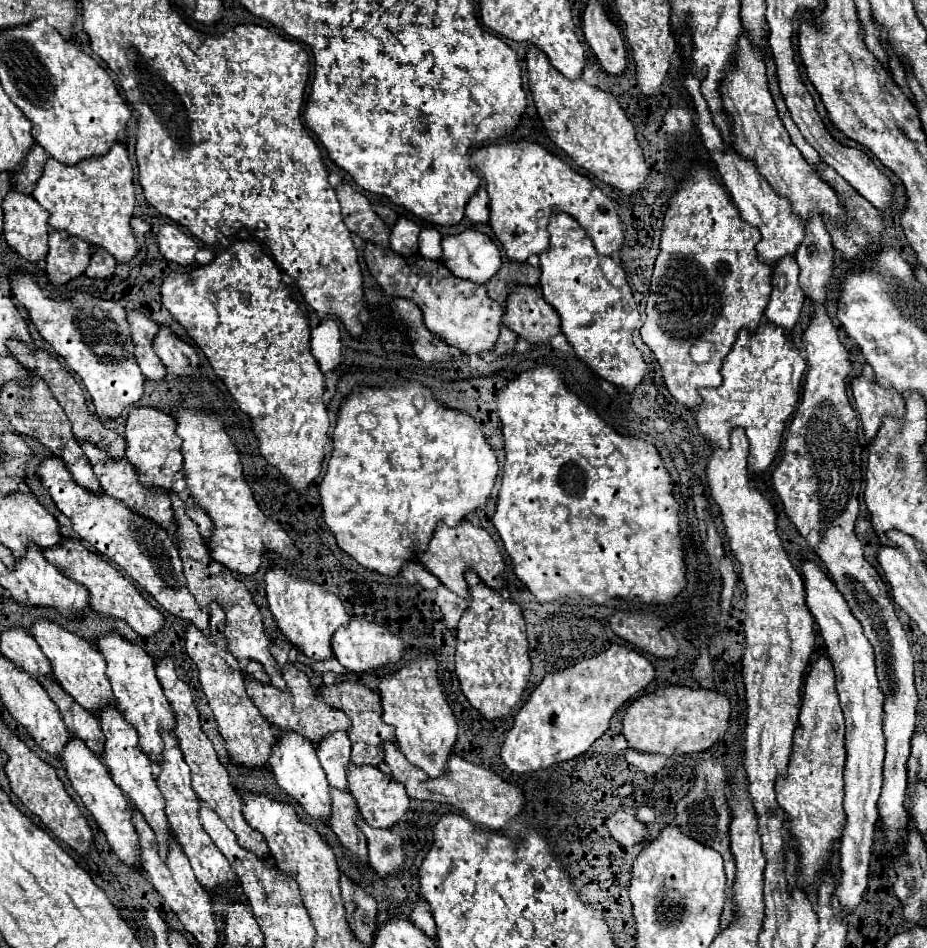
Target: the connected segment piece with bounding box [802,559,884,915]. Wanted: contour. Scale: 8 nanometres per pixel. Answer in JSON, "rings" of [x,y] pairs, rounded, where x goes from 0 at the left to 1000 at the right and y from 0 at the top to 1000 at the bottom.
{"rings":[[[865,592],[865,609],[869,617],[869,638],[878,649],[889,672],[893,691],[902,708],[902,729],[906,735],[913,763],[913,807],[910,807],[910,855],[915,860],[913,877],[906,889],[906,925],[900,944],[908,965],[919,963],[936,936],[939,906],[943,891],[943,874],[947,866],[947,841],[951,830],[954,775],[951,775],[951,729],[945,716],[943,685],[932,672],[930,657],[917,647],[917,640],[895,609],[878,594]]]}

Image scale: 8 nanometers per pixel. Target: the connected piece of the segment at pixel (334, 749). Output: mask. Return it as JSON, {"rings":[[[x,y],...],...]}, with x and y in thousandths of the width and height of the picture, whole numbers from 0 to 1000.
{"rings":[[[358,771],[343,784],[341,792],[354,826],[358,830],[373,832],[373,805],[378,805],[375,771]]]}

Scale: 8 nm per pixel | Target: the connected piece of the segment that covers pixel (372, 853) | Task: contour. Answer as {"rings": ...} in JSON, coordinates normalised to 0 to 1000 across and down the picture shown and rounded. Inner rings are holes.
{"rings":[[[391,864],[386,866],[386,870],[397,883],[397,906],[401,915],[408,919],[408,923],[410,925],[431,923],[431,917],[436,912],[436,898],[431,883],[421,877],[399,874]]]}

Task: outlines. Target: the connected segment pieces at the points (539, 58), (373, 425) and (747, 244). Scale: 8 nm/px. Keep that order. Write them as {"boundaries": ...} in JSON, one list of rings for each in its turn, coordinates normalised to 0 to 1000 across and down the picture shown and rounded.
{"boundaries":[[[[570,50],[567,56],[572,96],[587,130],[591,145],[606,155],[626,176],[643,185],[647,191],[680,206],[690,199],[699,185],[693,155],[686,149],[686,138],[665,102],[656,96],[634,90],[628,81],[608,81],[580,50]]],[[[429,400],[429,402],[421,402],[416,406],[410,406],[410,408],[397,408],[397,406],[384,406],[380,410],[378,417],[373,417],[367,425],[367,431],[365,431],[365,446],[362,446],[362,453],[358,457],[358,465],[360,465],[360,474],[358,474],[358,480],[356,480],[356,486],[354,486],[354,497],[347,505],[347,509],[343,512],[343,520],[345,520],[345,528],[347,528],[347,545],[352,550],[352,554],[356,556],[356,560],[360,562],[362,566],[362,573],[369,581],[373,581],[375,585],[380,585],[391,598],[395,600],[401,600],[401,602],[408,602],[412,607],[429,607],[431,598],[447,590],[449,585],[449,579],[460,579],[462,571],[466,569],[466,562],[468,562],[468,556],[472,550],[479,550],[481,554],[494,554],[496,547],[501,547],[507,539],[520,535],[524,531],[524,526],[529,524],[531,520],[531,514],[533,514],[533,507],[535,507],[535,501],[537,501],[537,484],[535,484],[535,478],[531,474],[531,469],[526,467],[526,463],[522,461],[522,457],[518,455],[518,446],[501,436],[501,434],[492,434],[492,431],[485,431],[485,429],[479,429],[470,419],[468,419],[468,412],[462,410],[460,406],[451,404],[451,402],[438,402],[438,400]]],[[[759,174],[749,176],[731,197],[731,204],[725,208],[716,227],[712,269],[706,280],[701,311],[697,318],[697,341],[690,345],[690,355],[708,374],[723,417],[738,429],[753,431],[757,425],[755,410],[779,406],[777,387],[794,362],[796,349],[816,349],[822,343],[822,332],[833,309],[833,282],[818,277],[818,254],[820,246],[816,239],[809,239],[798,231],[794,216],[785,210],[770,185]]]]}

